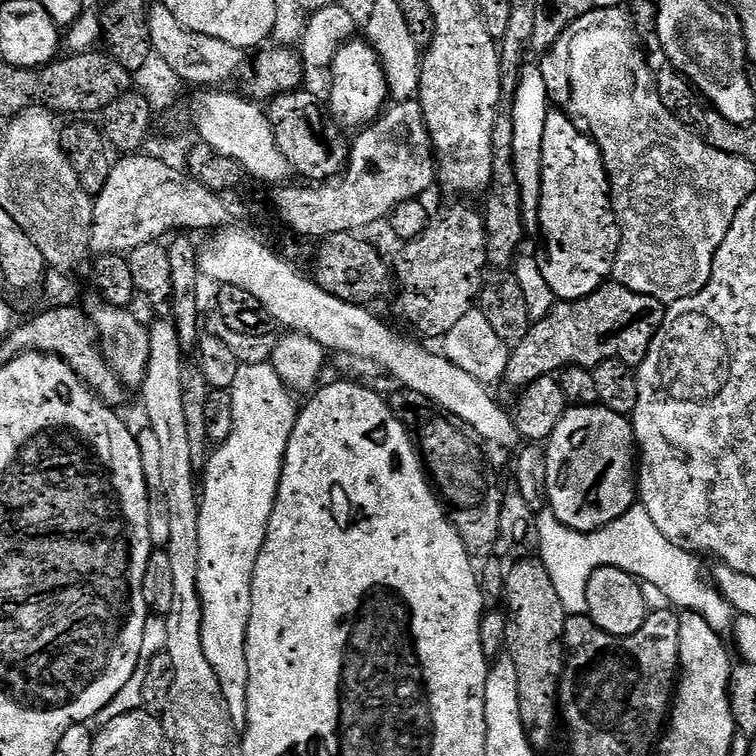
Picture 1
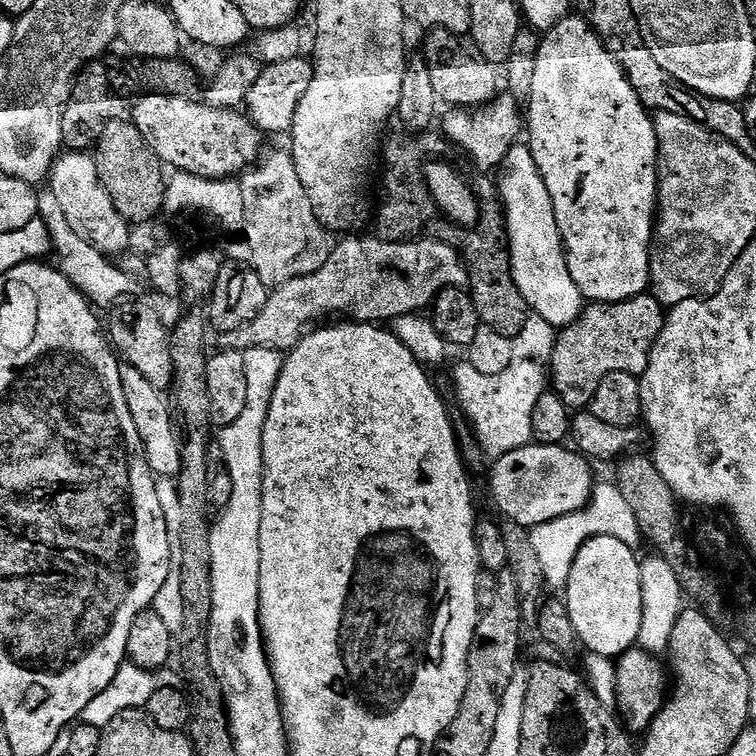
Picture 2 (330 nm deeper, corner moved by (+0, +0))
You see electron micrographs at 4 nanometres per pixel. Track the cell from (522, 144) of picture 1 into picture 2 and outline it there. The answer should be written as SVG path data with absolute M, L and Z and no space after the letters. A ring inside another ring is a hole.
M526 144L511 148L498 169L498 175L498 195L504 205L508 256L512 260L514 282L535 315L546 318L546 322L557 330L570 326L584 311L586 301L578 286L574 286L574 278L570 278L568 257L564 255L550 190L546 190L542 174Z

